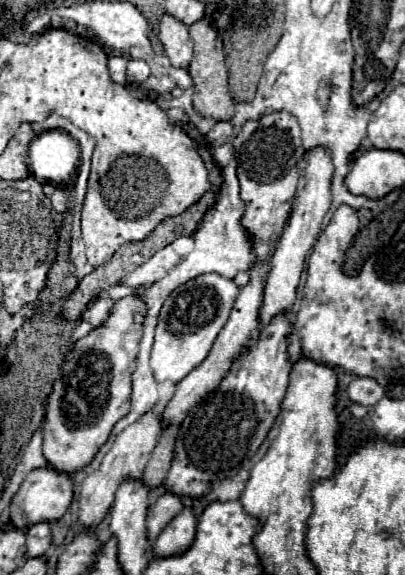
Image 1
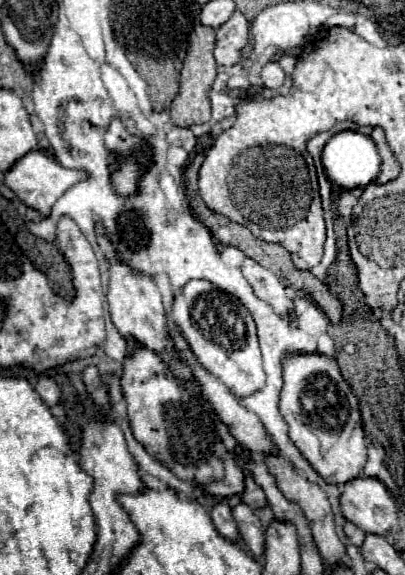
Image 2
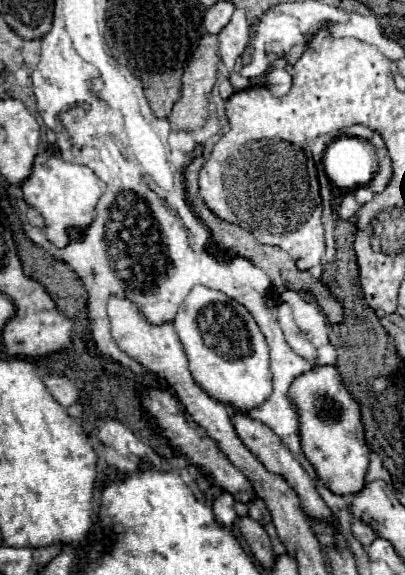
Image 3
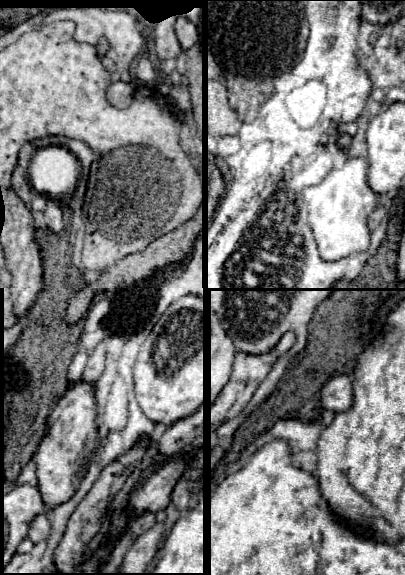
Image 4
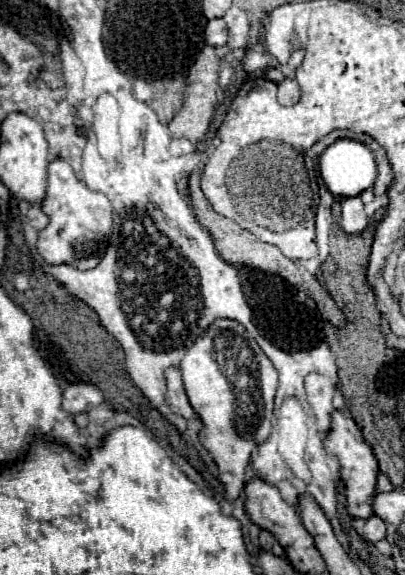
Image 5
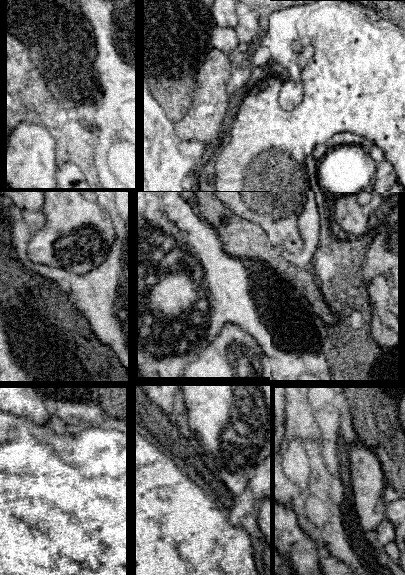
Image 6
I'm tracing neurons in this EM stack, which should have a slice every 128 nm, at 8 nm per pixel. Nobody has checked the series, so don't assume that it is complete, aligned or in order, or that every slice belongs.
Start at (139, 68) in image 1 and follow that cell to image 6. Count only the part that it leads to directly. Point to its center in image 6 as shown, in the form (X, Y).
(291, 95)

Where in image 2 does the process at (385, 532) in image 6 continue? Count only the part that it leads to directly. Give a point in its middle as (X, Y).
(356, 536)

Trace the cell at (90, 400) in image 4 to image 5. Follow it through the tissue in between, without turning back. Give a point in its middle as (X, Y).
(359, 468)

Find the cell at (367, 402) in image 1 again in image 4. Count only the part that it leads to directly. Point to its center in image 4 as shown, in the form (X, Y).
(336, 395)

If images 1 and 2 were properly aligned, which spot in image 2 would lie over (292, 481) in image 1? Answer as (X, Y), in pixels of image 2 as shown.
(112, 481)

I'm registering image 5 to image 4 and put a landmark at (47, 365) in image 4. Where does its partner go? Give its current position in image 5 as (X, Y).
(361, 368)

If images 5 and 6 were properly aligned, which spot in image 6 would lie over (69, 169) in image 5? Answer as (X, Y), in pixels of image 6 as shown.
(76, 165)

